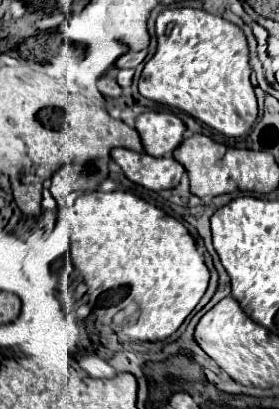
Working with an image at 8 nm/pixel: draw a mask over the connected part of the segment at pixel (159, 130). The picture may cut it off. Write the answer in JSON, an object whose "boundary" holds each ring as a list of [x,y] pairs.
{"boundary":[[[143,112],[137,122],[135,130],[141,136],[143,148],[151,156],[169,156],[183,140],[185,124],[171,112]]]}

